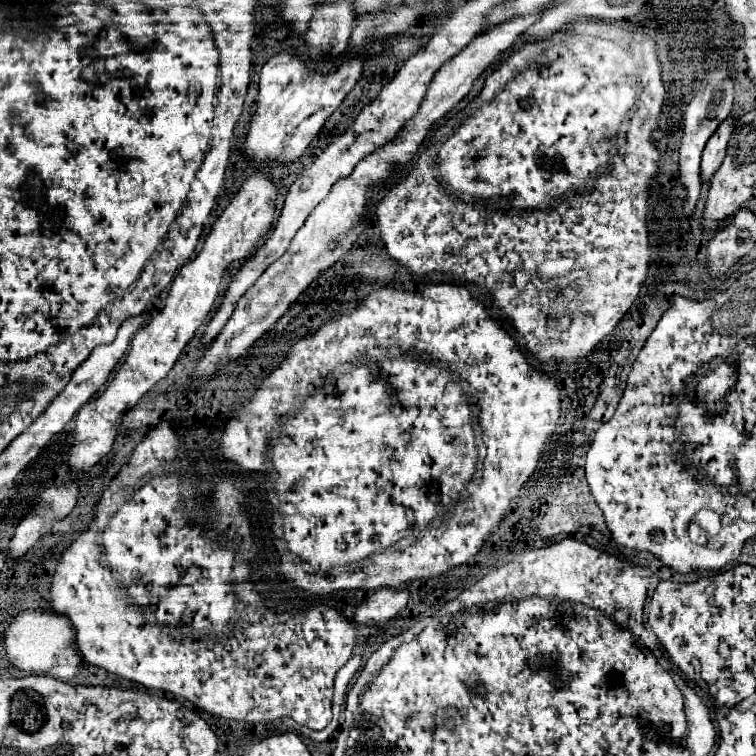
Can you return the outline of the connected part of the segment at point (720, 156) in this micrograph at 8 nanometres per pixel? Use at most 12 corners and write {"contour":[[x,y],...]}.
{"contour":[[728,115],[702,153],[702,179],[710,179],[724,161],[736,119]]}

